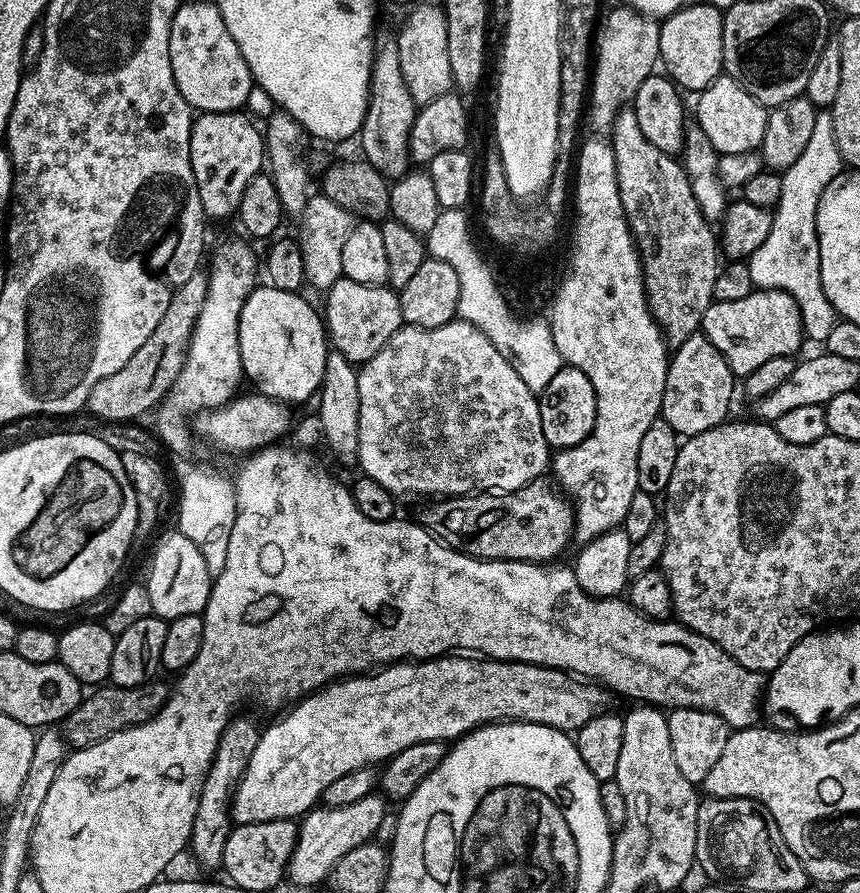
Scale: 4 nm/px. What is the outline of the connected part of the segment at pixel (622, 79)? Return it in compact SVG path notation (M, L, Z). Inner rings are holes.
M617 6L603 13L594 33L594 67L590 72L590 116L596 128L611 129L616 113L635 97L638 86L657 71L660 58L659 19Z

